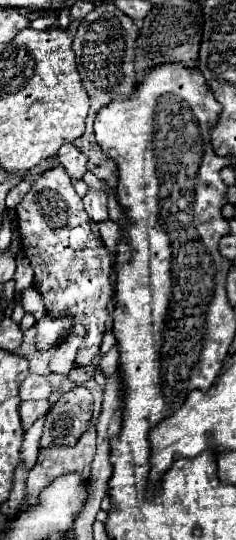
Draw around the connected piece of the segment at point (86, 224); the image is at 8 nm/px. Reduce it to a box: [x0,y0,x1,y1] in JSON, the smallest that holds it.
[16,167,114,367]

